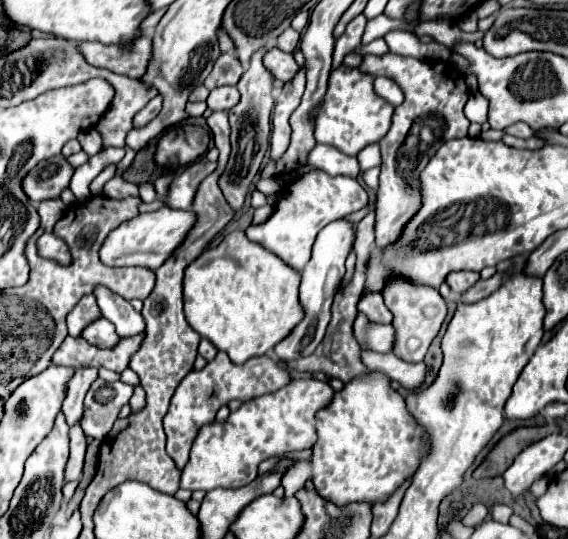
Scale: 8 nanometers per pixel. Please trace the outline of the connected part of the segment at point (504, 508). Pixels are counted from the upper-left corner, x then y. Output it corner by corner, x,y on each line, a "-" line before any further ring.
507,504
494,505
490,508
490,514
494,521
506,523
506,521
508,521
508,517
512,515
512,509
510,509
510,506

